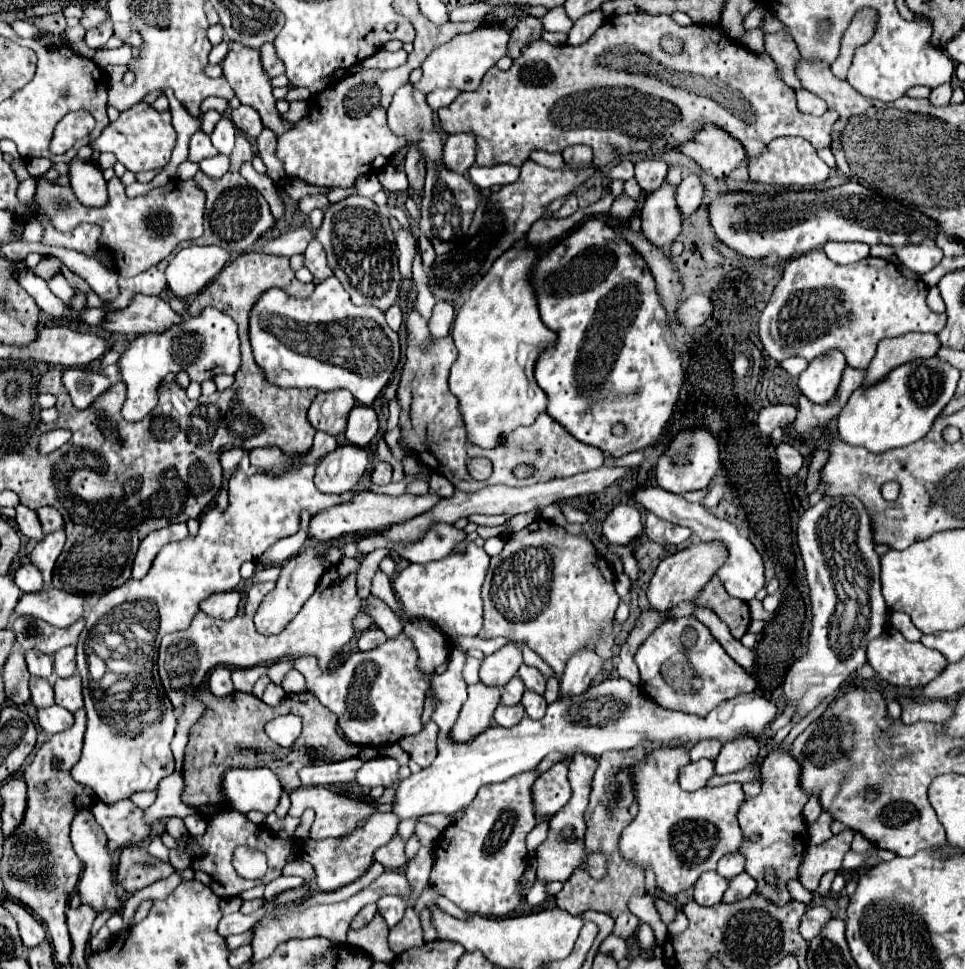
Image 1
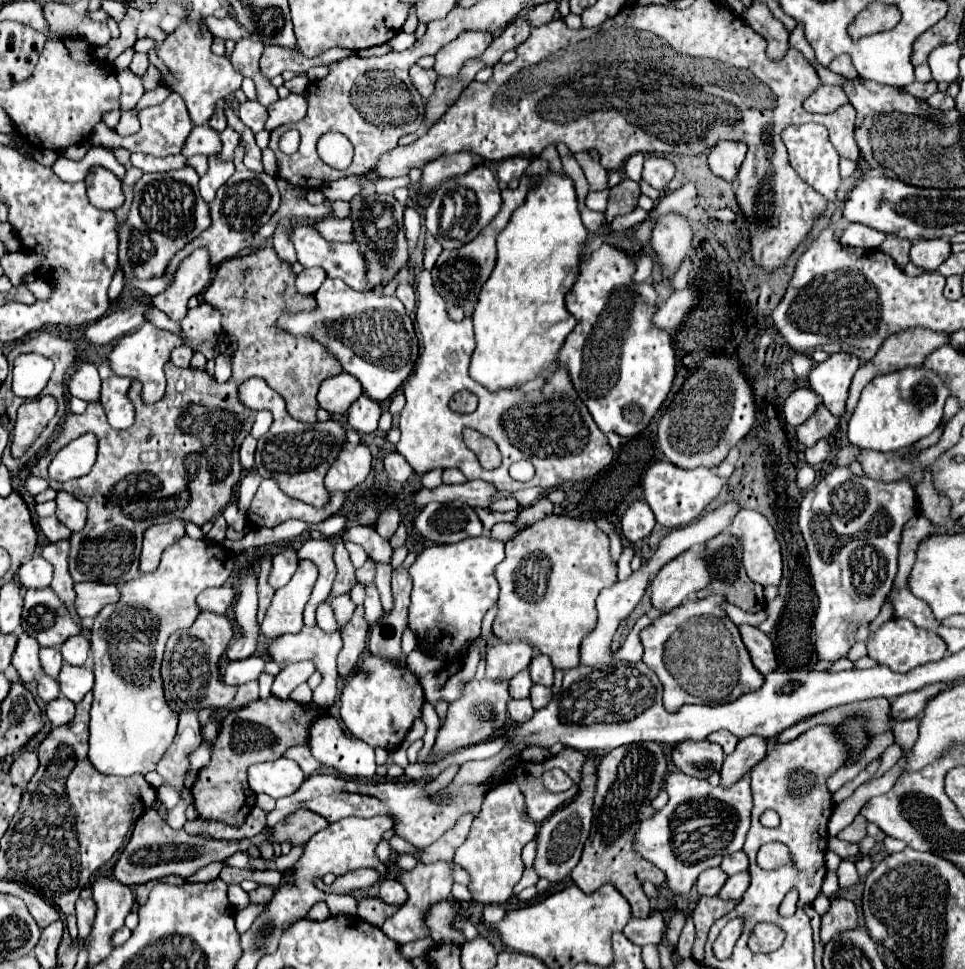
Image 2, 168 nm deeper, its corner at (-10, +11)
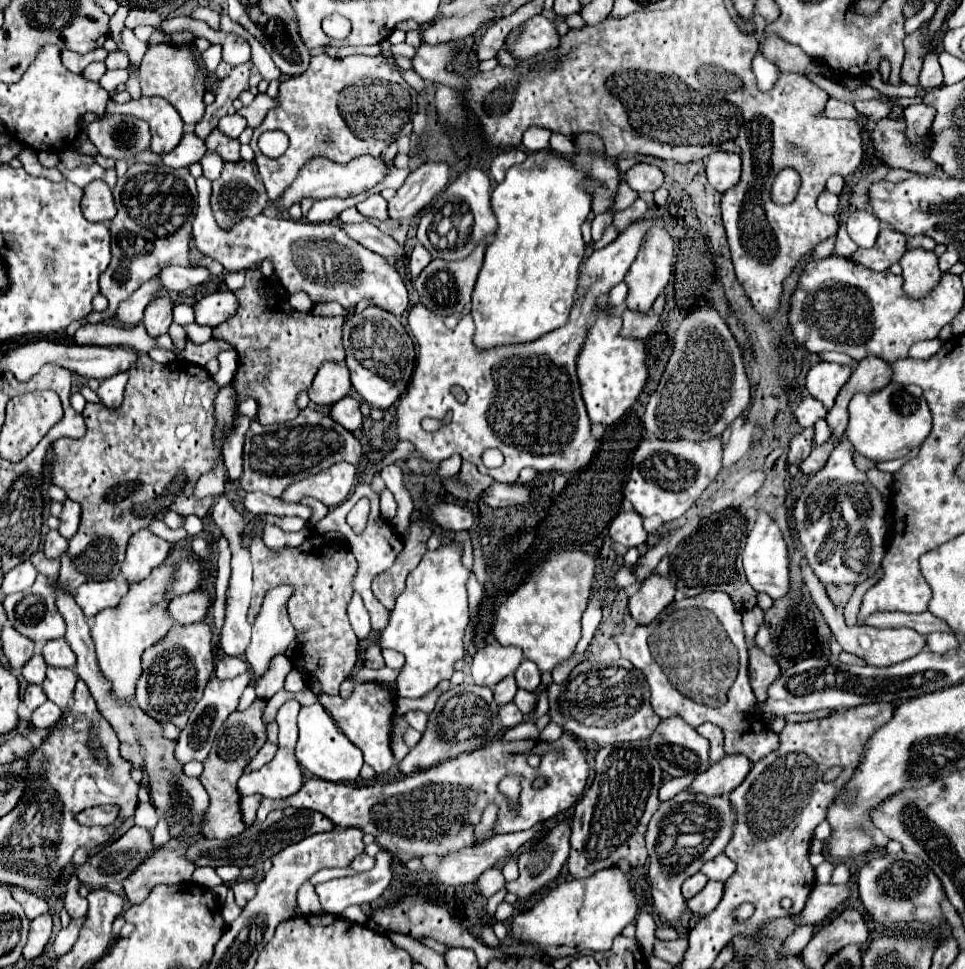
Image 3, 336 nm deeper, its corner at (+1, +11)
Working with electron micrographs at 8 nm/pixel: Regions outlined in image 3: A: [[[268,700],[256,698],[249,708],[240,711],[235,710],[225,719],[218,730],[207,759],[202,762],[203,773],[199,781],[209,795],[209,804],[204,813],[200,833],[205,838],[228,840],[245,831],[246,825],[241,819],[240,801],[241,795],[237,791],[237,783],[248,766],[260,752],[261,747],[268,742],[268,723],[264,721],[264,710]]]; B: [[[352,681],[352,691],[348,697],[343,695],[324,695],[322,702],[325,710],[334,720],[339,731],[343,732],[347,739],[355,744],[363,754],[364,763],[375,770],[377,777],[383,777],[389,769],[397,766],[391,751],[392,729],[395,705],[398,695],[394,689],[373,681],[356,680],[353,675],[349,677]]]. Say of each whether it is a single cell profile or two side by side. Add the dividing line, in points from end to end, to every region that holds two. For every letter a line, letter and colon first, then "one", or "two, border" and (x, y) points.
A: one
B: one

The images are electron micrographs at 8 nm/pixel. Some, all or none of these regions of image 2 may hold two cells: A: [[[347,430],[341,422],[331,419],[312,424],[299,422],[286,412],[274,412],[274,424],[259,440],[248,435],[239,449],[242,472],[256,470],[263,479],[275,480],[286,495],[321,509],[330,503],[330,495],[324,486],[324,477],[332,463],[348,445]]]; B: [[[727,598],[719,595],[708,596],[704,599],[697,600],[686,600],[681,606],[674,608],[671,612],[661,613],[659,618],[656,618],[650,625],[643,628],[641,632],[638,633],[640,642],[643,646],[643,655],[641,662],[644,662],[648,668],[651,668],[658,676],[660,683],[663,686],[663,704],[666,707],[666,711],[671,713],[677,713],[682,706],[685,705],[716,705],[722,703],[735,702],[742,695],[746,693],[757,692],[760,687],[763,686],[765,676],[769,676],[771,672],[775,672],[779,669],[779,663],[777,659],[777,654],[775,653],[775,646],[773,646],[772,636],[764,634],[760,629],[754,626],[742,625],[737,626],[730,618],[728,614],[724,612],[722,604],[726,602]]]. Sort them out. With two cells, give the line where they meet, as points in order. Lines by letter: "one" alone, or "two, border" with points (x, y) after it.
A: two, border (257, 440), (254, 452), (255, 468)
B: two, border (739, 627), (739, 634), (749, 658), (764, 677)

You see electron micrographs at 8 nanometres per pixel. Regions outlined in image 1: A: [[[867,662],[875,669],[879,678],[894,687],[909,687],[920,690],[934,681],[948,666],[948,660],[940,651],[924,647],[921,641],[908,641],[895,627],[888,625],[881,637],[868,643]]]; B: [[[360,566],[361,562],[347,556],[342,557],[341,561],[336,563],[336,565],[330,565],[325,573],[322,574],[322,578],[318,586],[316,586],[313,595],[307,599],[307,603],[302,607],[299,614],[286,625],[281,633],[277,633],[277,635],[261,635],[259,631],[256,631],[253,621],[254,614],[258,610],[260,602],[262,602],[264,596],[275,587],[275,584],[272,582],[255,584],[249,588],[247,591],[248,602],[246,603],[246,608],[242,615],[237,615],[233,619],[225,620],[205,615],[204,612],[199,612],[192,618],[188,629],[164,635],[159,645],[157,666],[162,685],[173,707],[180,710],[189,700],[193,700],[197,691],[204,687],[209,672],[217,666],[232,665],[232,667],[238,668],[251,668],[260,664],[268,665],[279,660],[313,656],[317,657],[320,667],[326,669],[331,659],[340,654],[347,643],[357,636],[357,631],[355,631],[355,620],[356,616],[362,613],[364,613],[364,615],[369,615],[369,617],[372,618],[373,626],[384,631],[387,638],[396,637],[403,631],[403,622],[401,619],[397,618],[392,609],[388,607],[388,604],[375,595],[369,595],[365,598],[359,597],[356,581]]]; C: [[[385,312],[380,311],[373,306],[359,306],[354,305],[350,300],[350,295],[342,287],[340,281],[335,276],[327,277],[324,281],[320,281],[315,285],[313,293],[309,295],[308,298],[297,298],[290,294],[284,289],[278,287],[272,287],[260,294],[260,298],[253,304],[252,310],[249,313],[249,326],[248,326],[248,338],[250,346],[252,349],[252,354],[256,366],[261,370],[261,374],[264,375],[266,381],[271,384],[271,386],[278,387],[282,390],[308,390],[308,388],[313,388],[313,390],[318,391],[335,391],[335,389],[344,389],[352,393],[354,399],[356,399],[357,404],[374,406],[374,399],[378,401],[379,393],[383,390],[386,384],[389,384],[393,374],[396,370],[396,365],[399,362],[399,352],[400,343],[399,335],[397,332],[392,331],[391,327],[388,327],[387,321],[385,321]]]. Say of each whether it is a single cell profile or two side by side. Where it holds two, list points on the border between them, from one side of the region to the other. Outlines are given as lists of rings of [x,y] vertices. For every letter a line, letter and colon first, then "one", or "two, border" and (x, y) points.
A: one
B: one
C: one

